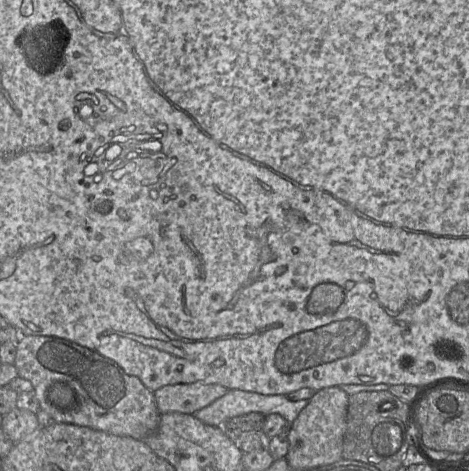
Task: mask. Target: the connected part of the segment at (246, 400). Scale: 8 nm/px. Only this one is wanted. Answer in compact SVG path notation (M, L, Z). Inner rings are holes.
M233 389L193 415L204 424L222 427L227 420L251 412L264 415L275 413L291 425L308 403L309 399L292 401L286 395L264 395Z

